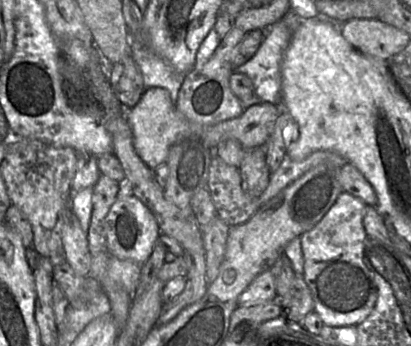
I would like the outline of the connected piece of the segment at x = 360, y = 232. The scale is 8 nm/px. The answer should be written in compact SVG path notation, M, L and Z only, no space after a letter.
M342 191L321 220L300 236L303 279L311 291L314 311L330 327L357 326L369 316L377 301L377 288L364 263L365 206L361 199Z

